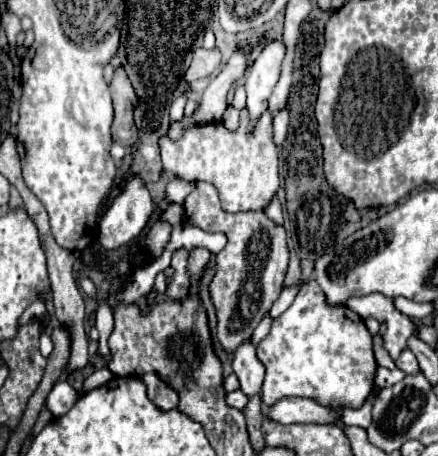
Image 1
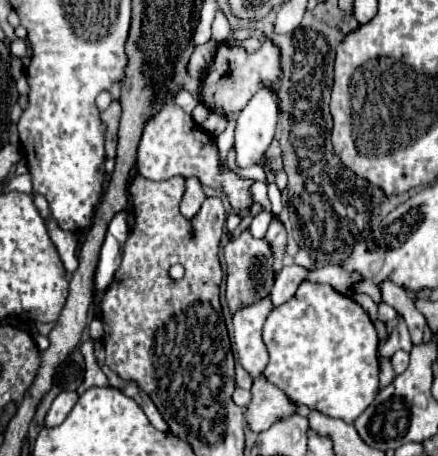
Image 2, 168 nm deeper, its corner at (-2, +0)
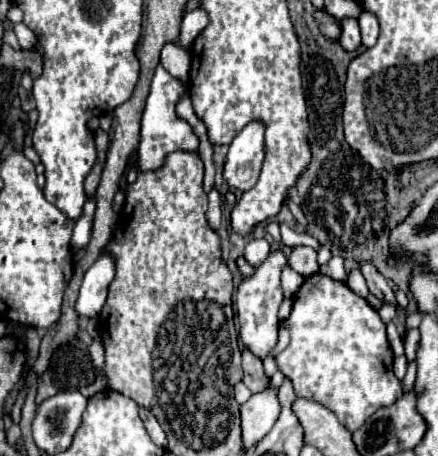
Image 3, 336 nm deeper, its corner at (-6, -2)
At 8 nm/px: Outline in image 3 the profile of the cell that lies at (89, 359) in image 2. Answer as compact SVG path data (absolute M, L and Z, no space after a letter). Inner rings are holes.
M94 339L94 343L90 345L90 355L92 355L92 361L98 367L98 371L102 371L102 365L104 365L104 347L102 347L100 339Z

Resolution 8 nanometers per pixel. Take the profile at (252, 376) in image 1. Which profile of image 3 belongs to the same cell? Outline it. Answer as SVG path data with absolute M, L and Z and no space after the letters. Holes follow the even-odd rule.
M282 251L270 253L266 263L258 267L250 277L246 277L238 287L238 321L240 321L240 339L242 343L260 359L264 359L278 343L278 309L282 303L282 287L280 287L280 269L286 265L286 257Z

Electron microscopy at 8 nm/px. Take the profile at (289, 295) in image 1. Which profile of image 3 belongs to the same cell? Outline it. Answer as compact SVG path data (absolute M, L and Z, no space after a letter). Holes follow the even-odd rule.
M412 329L412 331L408 331L406 341L404 341L404 355L406 355L408 363L414 361L416 349L418 349L418 329Z

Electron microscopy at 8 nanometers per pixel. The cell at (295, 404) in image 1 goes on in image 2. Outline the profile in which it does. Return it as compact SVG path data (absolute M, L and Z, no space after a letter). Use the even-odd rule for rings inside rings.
M264 377L252 383L252 401L246 411L246 421L254 433L262 433L270 429L272 423L292 415L296 415L296 405L282 389L270 385Z

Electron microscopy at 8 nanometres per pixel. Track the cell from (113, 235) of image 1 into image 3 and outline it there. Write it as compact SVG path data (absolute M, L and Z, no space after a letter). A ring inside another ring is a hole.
M100 255L100 259L84 275L84 281L74 305L78 317L96 319L100 315L106 303L110 279L114 279L114 259L112 255Z

